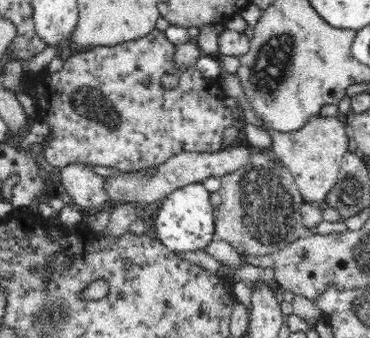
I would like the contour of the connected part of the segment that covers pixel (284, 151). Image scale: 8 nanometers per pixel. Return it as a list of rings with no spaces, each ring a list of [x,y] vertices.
[[[314,116],[300,130],[294,132],[269,131],[272,141],[269,150],[294,177],[303,202],[316,205],[326,202],[328,193],[337,183],[343,156],[348,152],[348,134],[346,134],[344,126],[345,123],[339,116]]]

